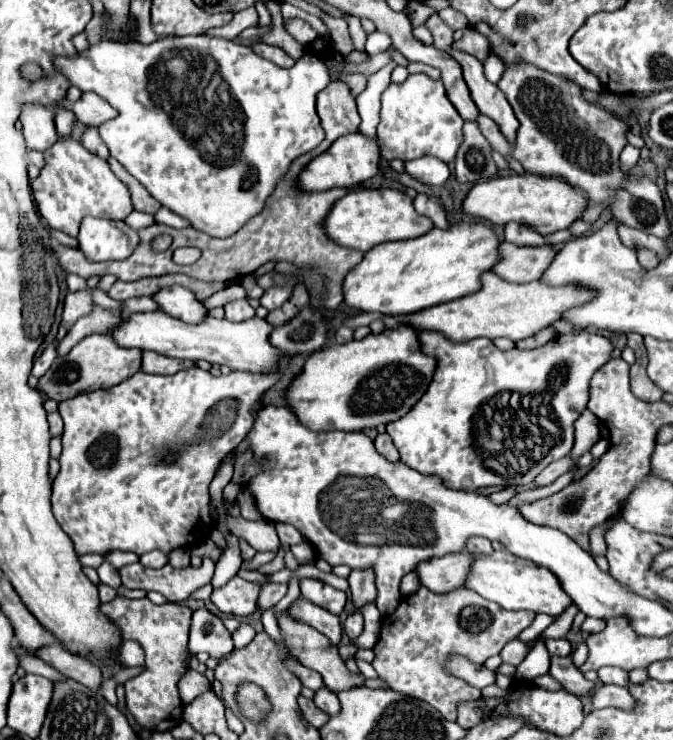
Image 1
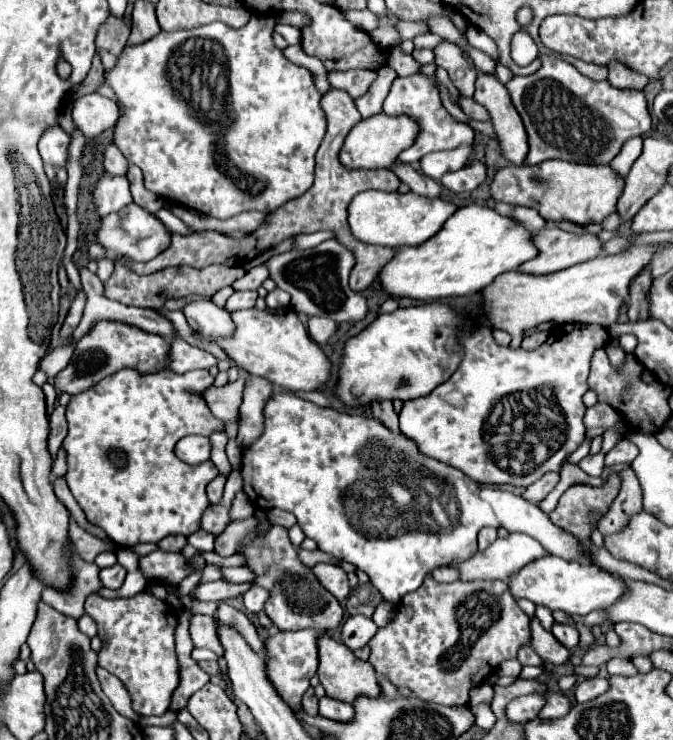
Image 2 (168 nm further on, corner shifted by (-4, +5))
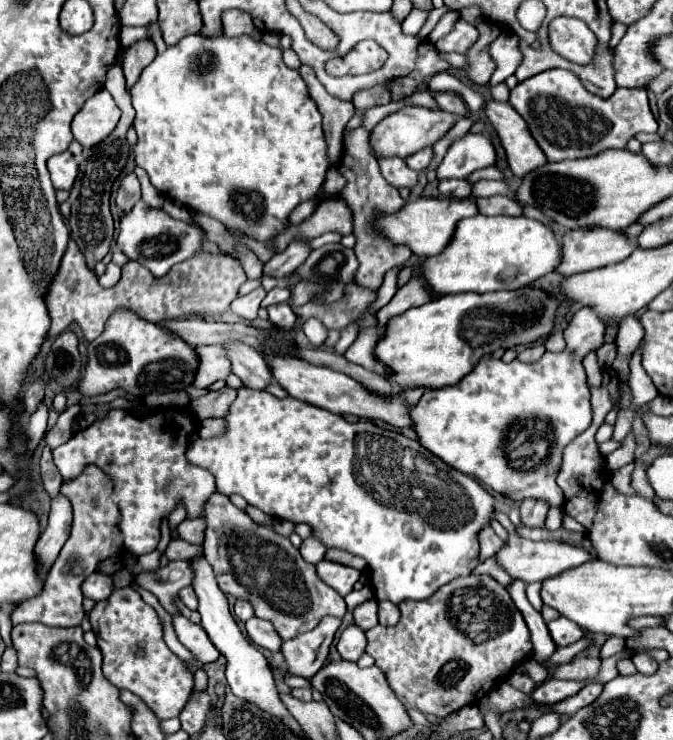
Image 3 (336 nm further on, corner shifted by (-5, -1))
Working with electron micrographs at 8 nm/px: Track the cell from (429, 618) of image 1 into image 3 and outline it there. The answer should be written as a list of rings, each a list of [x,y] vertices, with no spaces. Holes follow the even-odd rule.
[[[487,574],[455,578],[427,600],[403,600],[399,610],[401,620],[397,626],[375,626],[367,632],[365,652],[373,656],[375,666],[383,670],[397,698],[407,708],[415,708],[423,714],[445,718],[463,706],[477,704],[491,688],[503,684],[519,662],[531,656],[531,638],[521,612],[515,608],[507,590]]]

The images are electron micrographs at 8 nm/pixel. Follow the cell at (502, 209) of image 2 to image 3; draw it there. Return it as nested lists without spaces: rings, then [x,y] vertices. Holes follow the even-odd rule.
[[[489,196],[489,198],[479,198],[477,200],[479,212],[483,216],[519,216],[521,214],[521,206],[509,198],[509,196]]]

